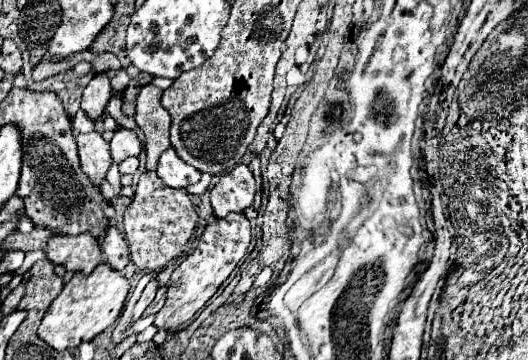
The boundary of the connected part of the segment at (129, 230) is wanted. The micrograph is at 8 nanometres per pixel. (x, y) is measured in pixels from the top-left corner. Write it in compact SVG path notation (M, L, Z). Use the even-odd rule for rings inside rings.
M143 172L133 202L125 208L125 238L131 248L131 260L137 268L159 272L171 260L181 256L197 228L197 212L183 190L165 188L155 172Z

